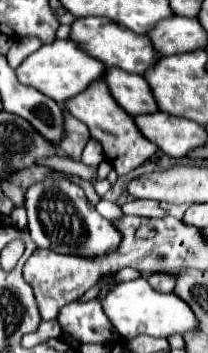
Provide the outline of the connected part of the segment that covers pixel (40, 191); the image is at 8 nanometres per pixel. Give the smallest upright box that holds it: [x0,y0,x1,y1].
[23,176,121,256]

